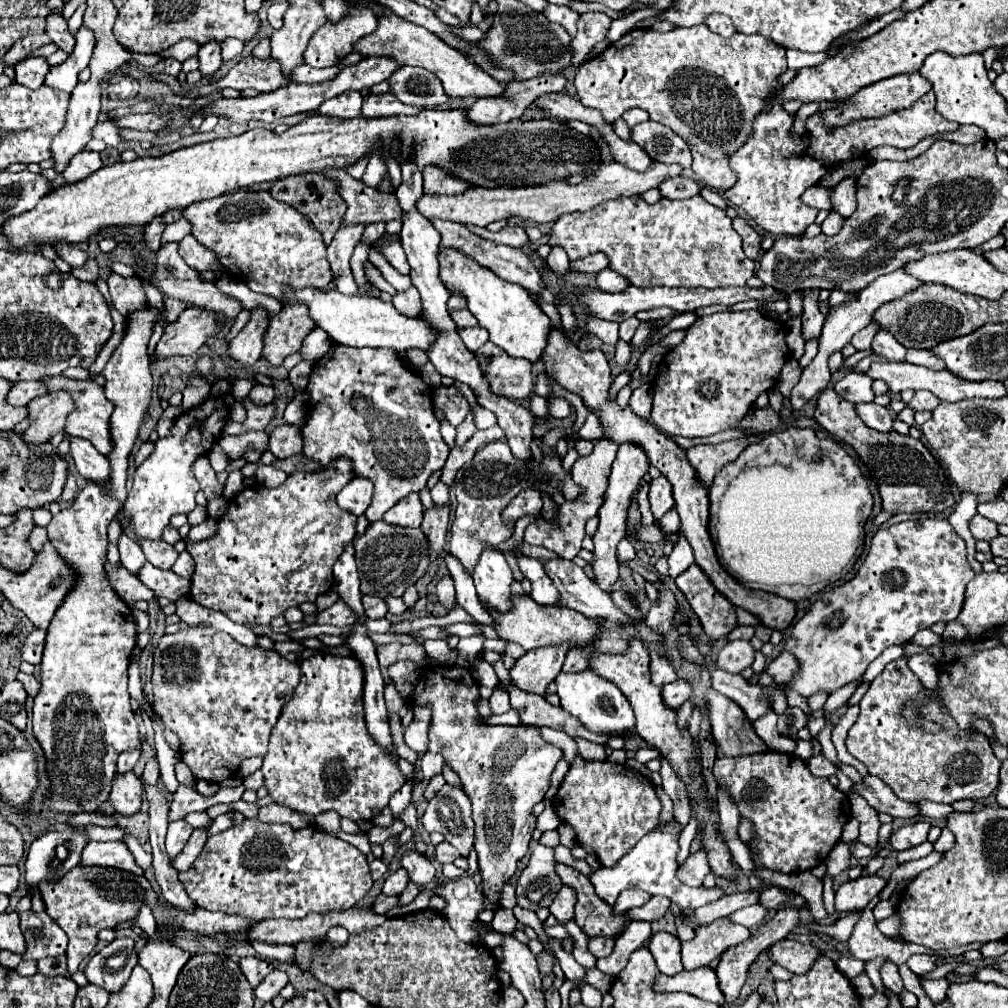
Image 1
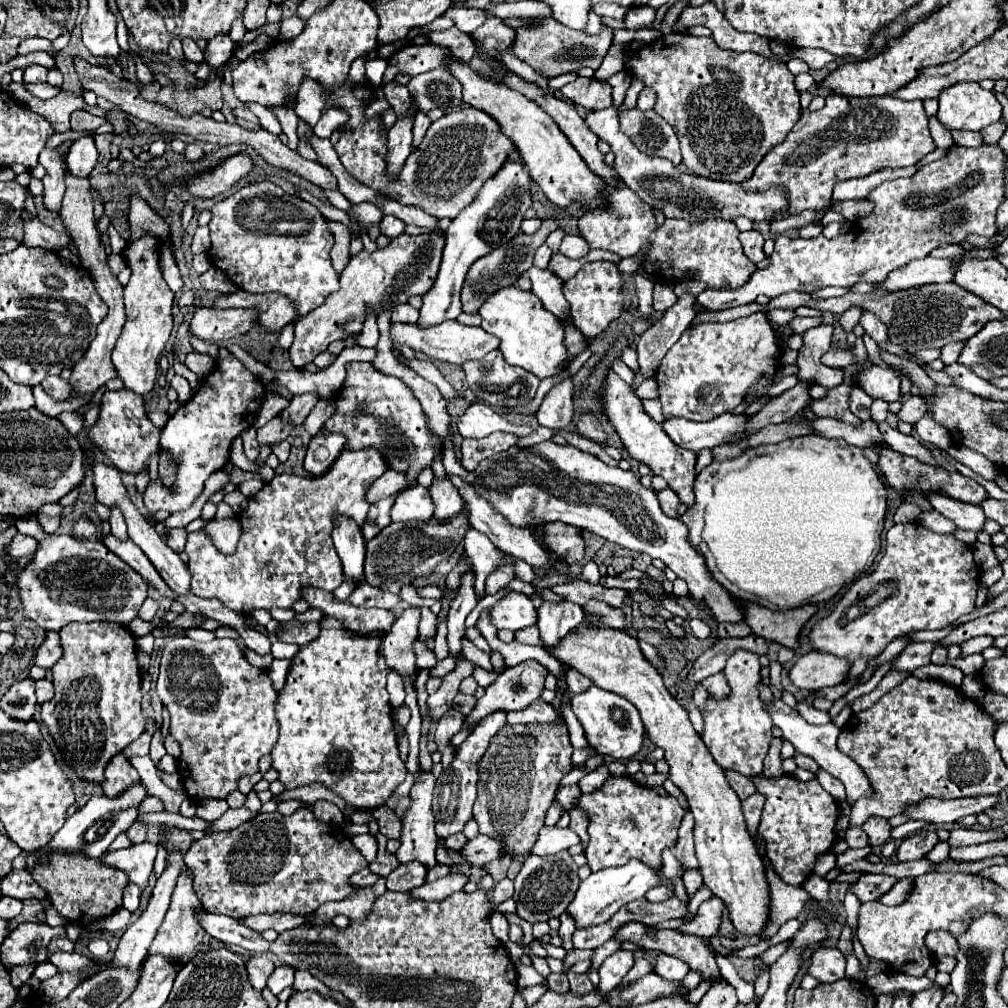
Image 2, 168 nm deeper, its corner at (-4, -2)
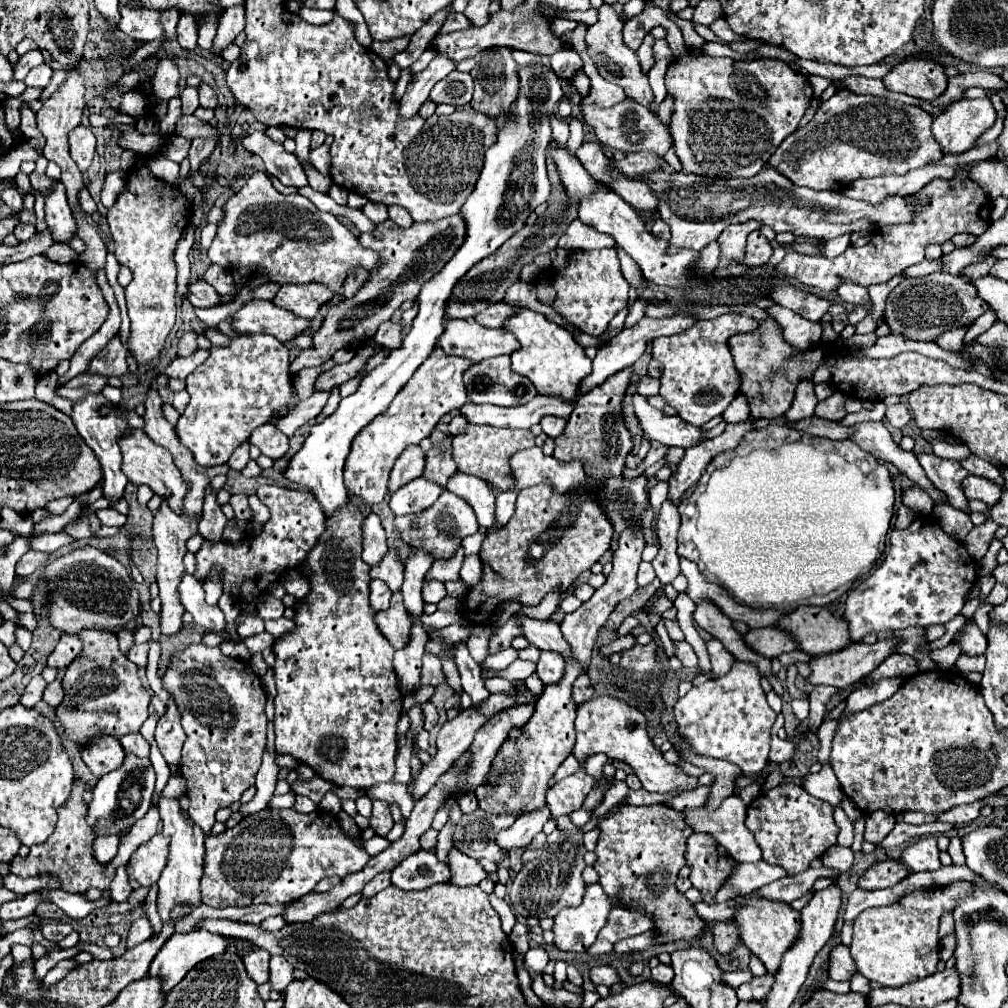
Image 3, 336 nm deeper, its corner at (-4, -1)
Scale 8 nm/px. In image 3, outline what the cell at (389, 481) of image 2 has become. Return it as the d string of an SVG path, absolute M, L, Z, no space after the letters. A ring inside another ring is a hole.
M410 445L406 447L406 451L402 451L402 455L398 457L398 461L394 463L394 469L390 473L390 493L394 493L398 487L406 485L406 481L412 481L416 477L422 475L422 467L424 467L426 455L420 449L420 445Z

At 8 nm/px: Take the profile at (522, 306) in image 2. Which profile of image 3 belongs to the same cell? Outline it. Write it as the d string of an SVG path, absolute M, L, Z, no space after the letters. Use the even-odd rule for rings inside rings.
M520 309L518 315L510 317L504 325L520 341L522 349L512 355L512 369L528 377L540 395L562 397L572 403L578 397L580 383L592 371L592 361L586 357L584 349L574 341L572 333L550 323L544 315L530 309Z

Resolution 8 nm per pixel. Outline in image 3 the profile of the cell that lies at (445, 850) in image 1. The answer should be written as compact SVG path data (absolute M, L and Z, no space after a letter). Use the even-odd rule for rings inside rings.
M548 805L542 809L536 809L532 813L524 813L510 829L498 833L498 845L502 849L514 849L514 847L526 847L536 833L542 831L542 825L552 817Z

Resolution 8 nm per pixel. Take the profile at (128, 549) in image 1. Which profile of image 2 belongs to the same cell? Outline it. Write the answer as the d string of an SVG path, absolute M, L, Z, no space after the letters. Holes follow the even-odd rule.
M112 510L110 528L112 528L112 534L114 534L118 540L128 540L128 538L130 538L128 532L126 532L126 522L124 522L120 510Z

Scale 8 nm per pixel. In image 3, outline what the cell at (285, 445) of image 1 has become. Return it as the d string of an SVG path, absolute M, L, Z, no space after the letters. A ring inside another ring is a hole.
M270 423L254 429L250 443L256 445L262 451L262 455L270 459L280 459L288 451L288 437L282 435L276 429L276 425L270 425Z

